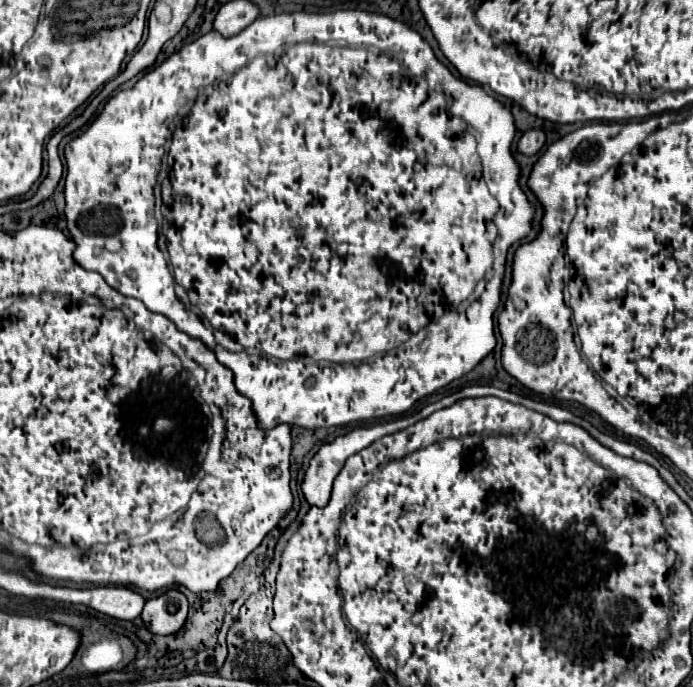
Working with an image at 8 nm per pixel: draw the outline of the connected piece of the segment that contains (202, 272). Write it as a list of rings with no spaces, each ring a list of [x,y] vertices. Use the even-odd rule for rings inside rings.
[[[356,9],[356,11],[336,11],[336,13],[328,13],[328,15],[318,15],[318,13],[280,13],[280,15],[270,15],[270,17],[260,17],[260,19],[256,19],[250,27],[246,27],[244,31],[240,31],[240,33],[234,35],[234,37],[220,37],[216,31],[210,31],[210,33],[202,35],[200,39],[196,39],[194,43],[184,45],[178,53],[170,55],[162,65],[158,65],[156,69],[152,69],[150,73],[146,73],[146,75],[134,85],[134,89],[120,91],[118,95],[114,95],[114,97],[106,103],[106,107],[102,109],[102,113],[92,121],[92,125],[90,125],[82,135],[78,135],[76,139],[72,139],[72,141],[66,145],[68,175],[66,175],[66,191],[64,191],[64,195],[66,195],[66,221],[68,221],[68,231],[70,231],[72,239],[76,241],[74,259],[76,259],[84,269],[100,273],[100,275],[106,279],[106,283],[108,283],[110,287],[114,287],[116,291],[120,291],[122,295],[140,299],[150,311],[166,315],[168,319],[172,319],[172,321],[176,323],[176,327],[178,327],[180,331],[192,335],[192,337],[196,337],[196,339],[200,339],[206,347],[210,347],[210,349],[216,353],[216,359],[218,359],[220,363],[224,363],[228,369],[232,369],[236,389],[252,401],[252,409],[254,409],[254,413],[256,413],[256,417],[258,417],[258,425],[260,425],[262,429],[272,429],[272,427],[276,427],[276,425],[280,425],[280,423],[292,423],[292,425],[300,425],[300,427],[306,427],[306,429],[318,429],[318,427],[336,427],[336,425],[348,425],[348,423],[354,423],[354,421],[378,419],[378,417],[386,417],[386,415],[400,415],[400,413],[408,411],[418,399],[422,399],[422,397],[426,397],[426,395],[432,395],[436,389],[440,389],[440,387],[452,383],[454,379],[462,377],[464,373],[472,371],[472,369],[494,349],[494,345],[496,345],[492,315],[494,315],[494,311],[496,311],[496,307],[498,307],[498,301],[500,301],[500,283],[502,283],[502,277],[504,277],[506,253],[508,253],[508,247],[510,247],[514,241],[518,241],[518,239],[522,239],[524,235],[530,233],[530,221],[532,221],[532,205],[528,203],[524,191],[522,191],[520,185],[518,185],[520,167],[518,167],[518,163],[514,161],[514,157],[510,155],[510,153],[512,153],[512,151],[510,151],[510,145],[512,145],[512,139],[514,139],[514,131],[516,131],[516,129],[514,129],[514,117],[512,117],[512,113],[510,113],[502,103],[494,101],[480,85],[474,85],[474,83],[468,83],[468,81],[464,81],[464,79],[460,79],[460,77],[454,77],[446,67],[442,67],[442,63],[434,57],[430,45],[428,45],[414,29],[410,29],[408,25],[404,25],[404,23],[400,23],[400,21],[394,21],[394,19],[386,17],[386,15],[380,15],[380,13],[368,13],[368,11],[360,11],[360,9]],[[192,101],[196,101],[196,103],[194,103],[194,107],[190,109],[190,113],[182,119],[182,123],[176,127],[176,131],[170,133],[170,123],[174,121],[174,117],[178,115],[178,111],[180,111],[186,103],[192,103]],[[170,135],[172,135],[172,145],[170,145],[170,153],[168,153],[170,171],[168,171],[168,177],[166,177],[164,183],[162,183],[162,201],[164,201],[164,205],[166,205],[166,209],[168,209],[170,215],[168,215],[168,219],[164,219],[162,229],[164,229],[164,235],[166,235],[166,239],[168,239],[168,253],[170,253],[170,263],[172,263],[172,267],[174,267],[174,277],[176,277],[176,281],[178,281],[182,287],[186,287],[186,289],[190,291],[190,293],[188,293],[188,295],[190,295],[190,301],[192,301],[194,305],[198,305],[200,315],[212,325],[212,329],[218,329],[218,331],[230,335],[236,343],[242,345],[240,351],[230,351],[230,349],[222,347],[222,345],[216,341],[214,333],[204,327],[202,319],[200,319],[196,313],[192,313],[190,309],[186,309],[184,303],[176,297],[174,285],[172,285],[172,273],[170,273],[170,269],[168,269],[168,265],[166,265],[166,259],[164,259],[162,251],[158,249],[158,243],[156,243],[156,239],[158,239],[158,229],[156,229],[156,217],[154,217],[154,185],[156,185],[158,173],[160,173],[162,147],[164,147],[164,143],[166,143],[166,139],[168,139]],[[488,189],[492,189],[492,195],[494,195],[496,201],[500,203],[500,211],[498,211],[498,213],[496,213],[496,201],[494,201],[494,197],[490,195]],[[112,207],[116,207],[118,219],[114,219],[114,217],[110,215],[110,209],[112,209]],[[492,213],[496,213],[496,215],[494,215],[494,221],[496,221],[496,227],[498,227],[498,237],[496,237],[496,227],[494,227],[494,225],[488,225],[488,223],[492,223]],[[106,239],[118,239],[120,247],[114,249],[114,251],[108,249],[108,247],[106,247]],[[484,275],[486,275],[484,293],[482,293],[476,301],[468,303],[468,307],[466,307],[464,311],[458,311],[458,309],[460,309],[460,303],[464,303],[464,301],[470,297],[470,293],[474,291],[476,283],[478,283]],[[422,329],[426,331],[426,339],[424,339],[422,343],[418,343],[414,349],[402,351],[402,345],[410,339],[410,335],[412,335],[412,333],[418,333],[418,331],[422,331]]]

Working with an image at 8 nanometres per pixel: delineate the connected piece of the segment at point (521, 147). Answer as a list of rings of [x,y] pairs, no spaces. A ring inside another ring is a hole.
[[[530,129],[530,131],[526,131],[520,139],[518,139],[518,153],[522,153],[522,155],[536,155],[540,149],[542,149],[542,145],[544,145],[544,141],[546,141],[546,135],[544,135],[544,131],[540,131],[540,129]]]

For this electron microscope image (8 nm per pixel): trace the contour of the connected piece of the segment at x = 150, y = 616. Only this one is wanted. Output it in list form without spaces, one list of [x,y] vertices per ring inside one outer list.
[[[166,591],[156,599],[146,601],[142,609],[144,627],[154,635],[172,635],[176,633],[188,615],[188,601],[180,591]]]

